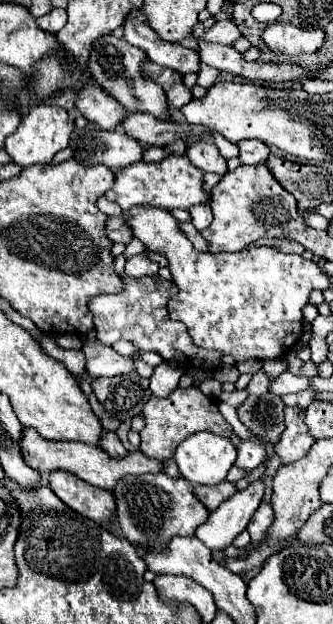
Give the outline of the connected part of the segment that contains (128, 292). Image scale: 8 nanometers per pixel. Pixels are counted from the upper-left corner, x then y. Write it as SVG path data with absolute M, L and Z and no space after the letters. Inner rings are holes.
M123 275L123 291L115 295L97 295L89 301L89 311L93 315L95 331L99 335L99 341L105 345L113 345L119 339L135 343L141 353L145 351L155 351L159 353L165 361L181 361L181 367L191 367L191 369L203 369L203 371L213 371L217 369L221 361L219 351L211 349L199 349L193 345L189 339L189 333L183 323L171 321L167 313L167 303L171 295L177 291L173 281L165 281L163 277L127 277Z

